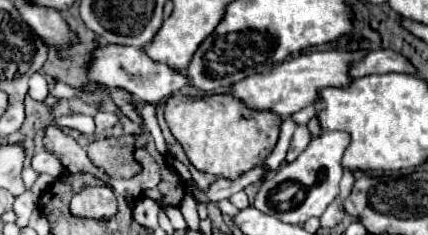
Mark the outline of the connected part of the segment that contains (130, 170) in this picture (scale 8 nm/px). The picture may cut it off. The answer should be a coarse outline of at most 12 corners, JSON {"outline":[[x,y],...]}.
{"outline":[[133,137],[97,139],[87,147],[93,165],[109,177],[141,171]]}

